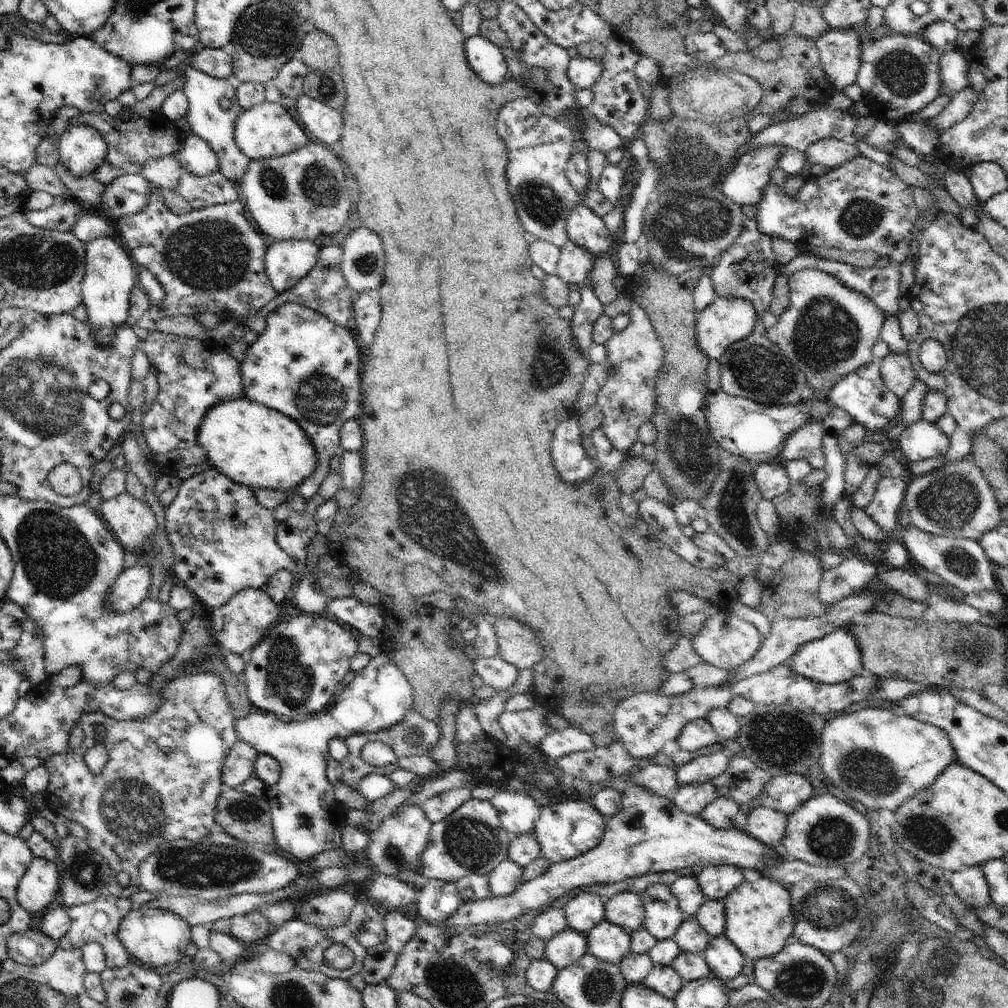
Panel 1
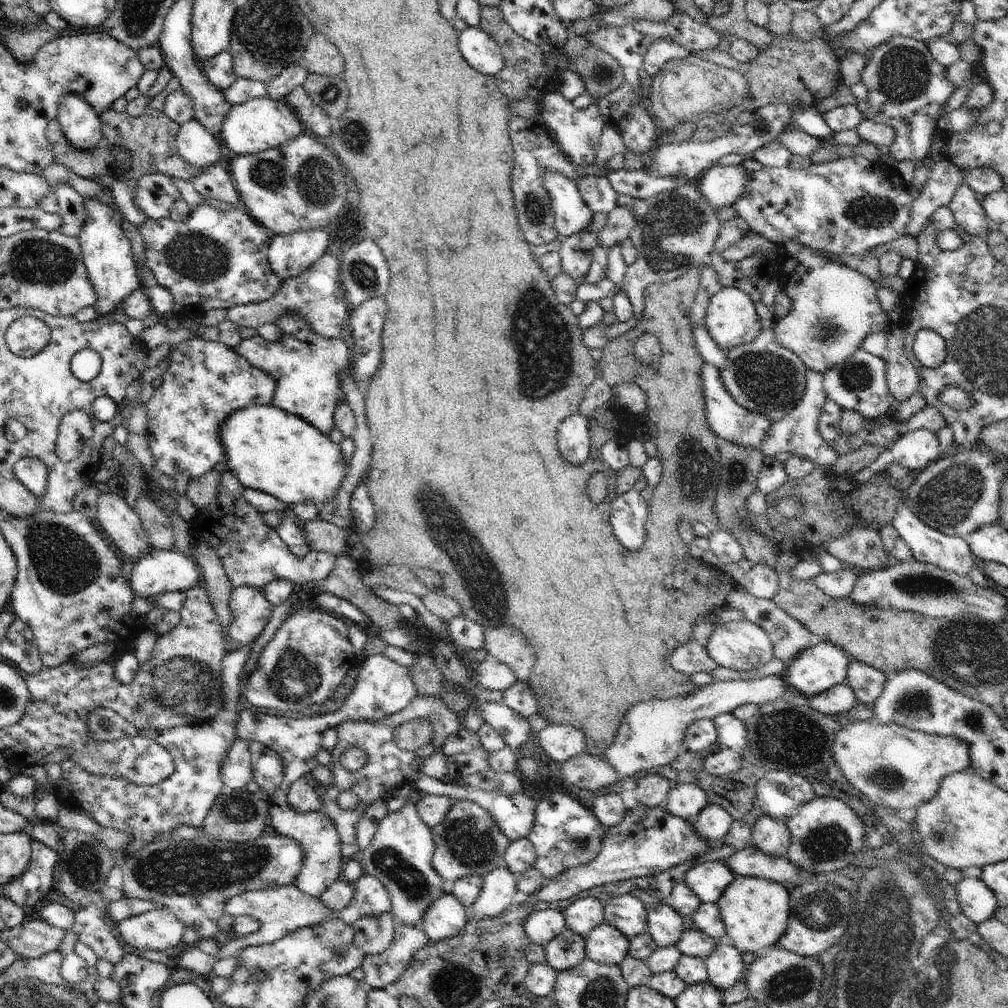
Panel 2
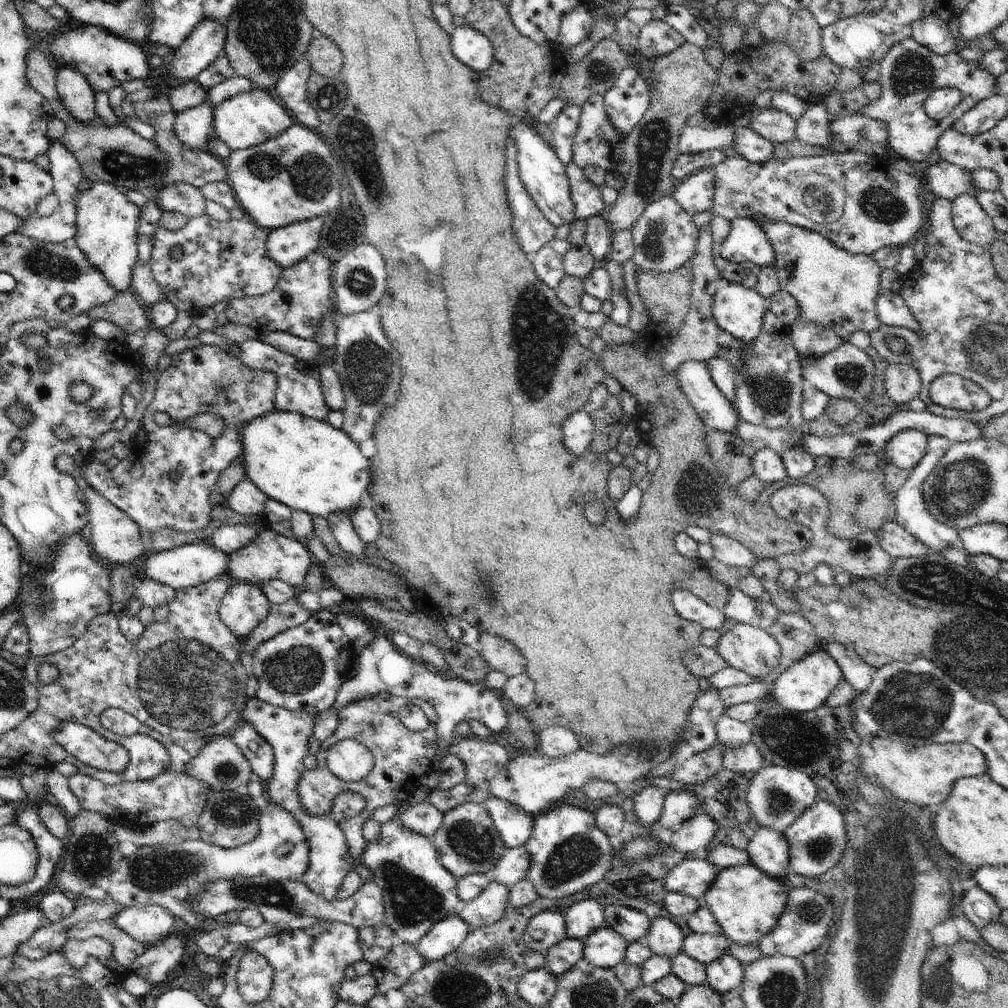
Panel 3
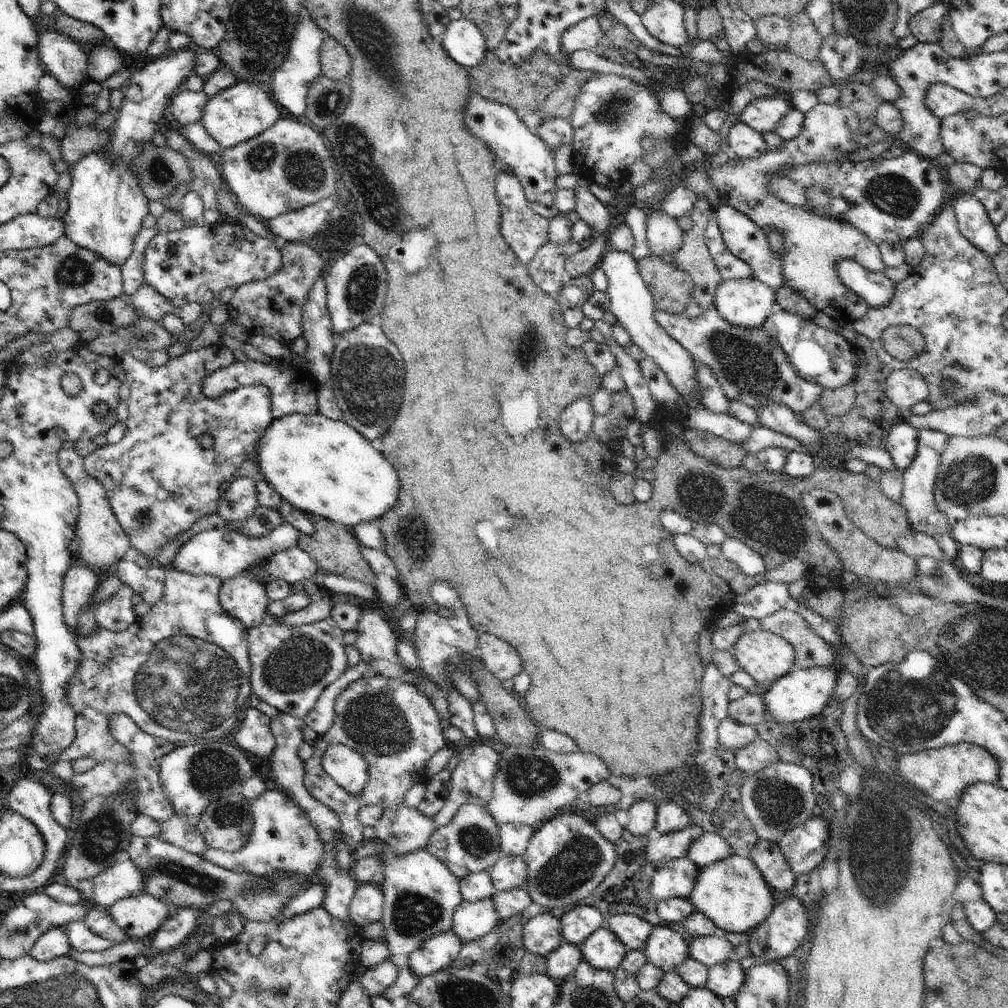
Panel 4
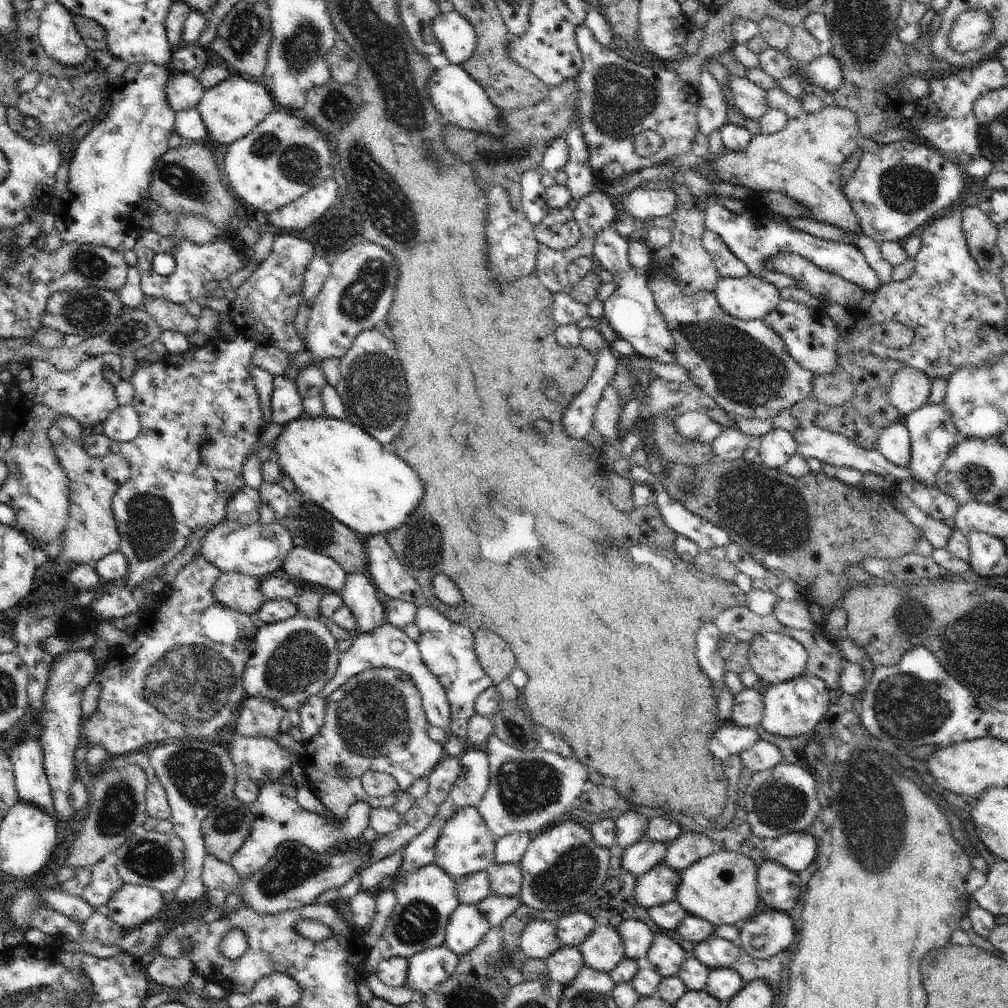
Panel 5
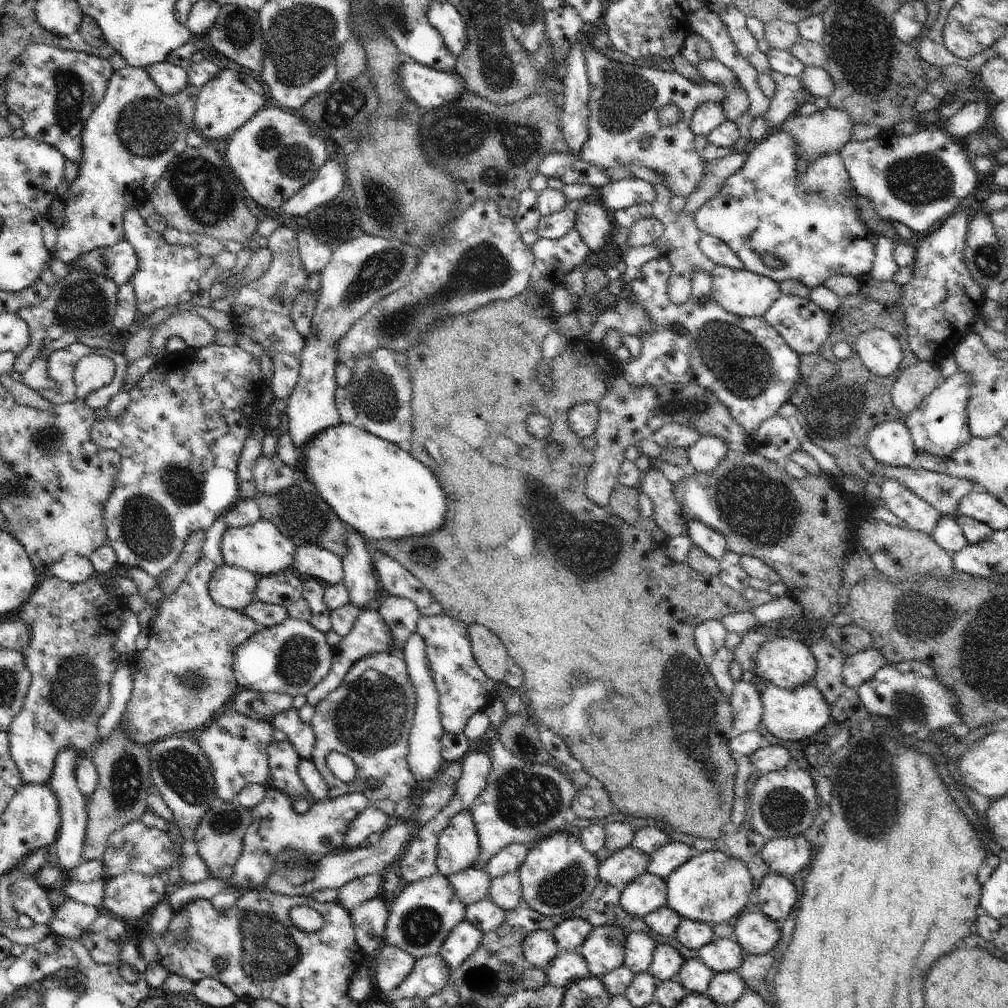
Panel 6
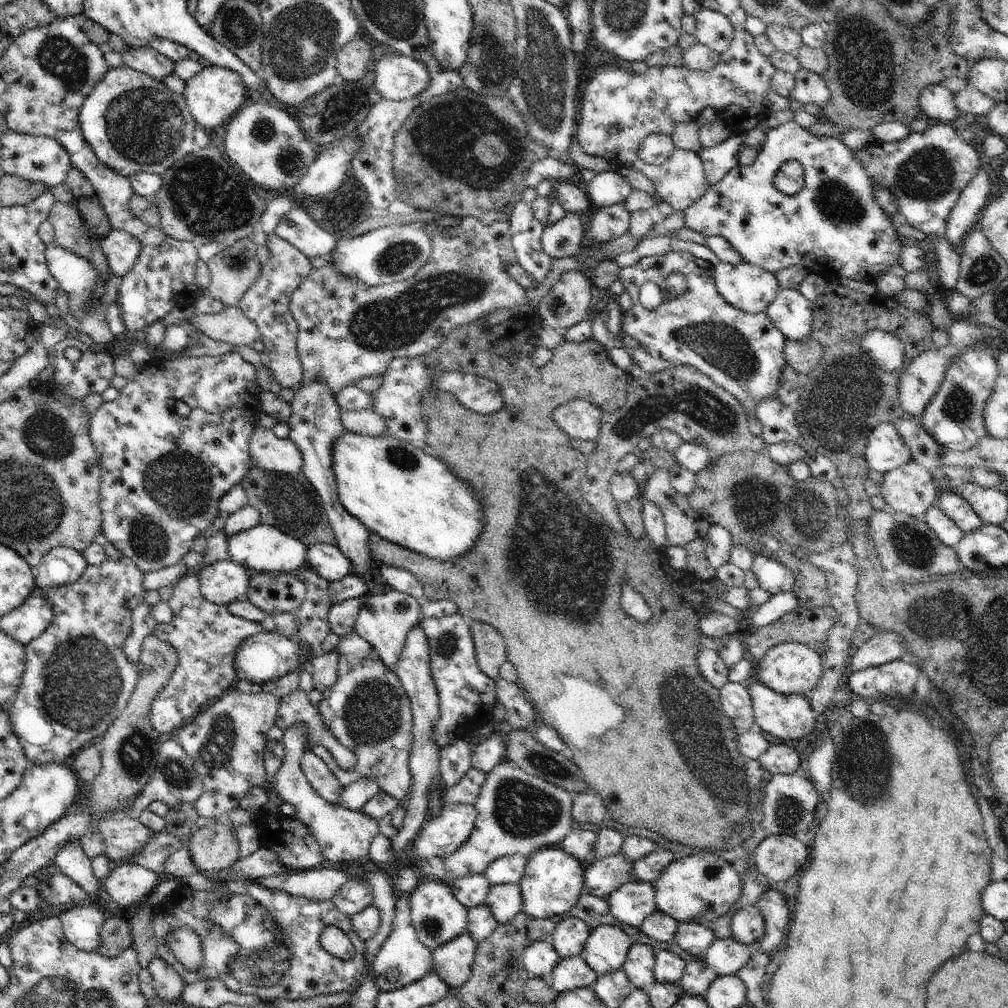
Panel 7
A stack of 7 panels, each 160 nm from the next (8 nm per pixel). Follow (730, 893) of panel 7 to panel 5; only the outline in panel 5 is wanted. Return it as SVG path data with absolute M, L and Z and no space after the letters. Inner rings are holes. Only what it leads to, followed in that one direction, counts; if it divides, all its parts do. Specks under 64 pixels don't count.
M719 849L681 872L675 899L687 914L706 919L713 925L740 925L762 908L757 889L755 862L744 853Z

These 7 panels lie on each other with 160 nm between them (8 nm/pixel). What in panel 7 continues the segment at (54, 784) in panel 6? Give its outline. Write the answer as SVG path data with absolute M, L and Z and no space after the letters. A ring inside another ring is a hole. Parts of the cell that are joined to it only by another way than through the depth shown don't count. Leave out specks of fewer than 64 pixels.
M74 837L64 844L63 848L52 860L61 872L69 876L78 886L96 902L102 890L102 883L94 876L91 860L84 854L79 838Z

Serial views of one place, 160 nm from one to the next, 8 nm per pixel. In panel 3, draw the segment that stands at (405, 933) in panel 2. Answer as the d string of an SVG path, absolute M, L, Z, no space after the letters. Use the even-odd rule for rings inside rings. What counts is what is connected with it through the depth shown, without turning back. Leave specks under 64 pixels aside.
M402 942L394 945L381 961L372 964L370 974L376 979L377 994L400 989L424 965L425 958L417 951L417 945Z

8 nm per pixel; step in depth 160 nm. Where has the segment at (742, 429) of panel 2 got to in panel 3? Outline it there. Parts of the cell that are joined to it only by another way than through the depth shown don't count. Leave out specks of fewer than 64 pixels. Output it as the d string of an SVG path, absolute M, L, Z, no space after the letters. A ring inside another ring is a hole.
M688 360L676 370L679 385L706 429L732 433L742 420L739 412L712 380L707 361Z

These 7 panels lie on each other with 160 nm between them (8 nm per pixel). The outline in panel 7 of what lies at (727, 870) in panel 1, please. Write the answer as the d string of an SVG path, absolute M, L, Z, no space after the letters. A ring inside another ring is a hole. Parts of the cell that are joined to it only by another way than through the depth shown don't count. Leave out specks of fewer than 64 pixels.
M630 880L607 896L612 916L622 924L640 928L657 911L655 888L650 881Z

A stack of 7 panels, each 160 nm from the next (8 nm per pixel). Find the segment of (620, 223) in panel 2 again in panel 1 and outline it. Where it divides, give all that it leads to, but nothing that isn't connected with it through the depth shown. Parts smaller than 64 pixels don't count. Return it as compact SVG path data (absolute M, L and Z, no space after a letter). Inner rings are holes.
M606 255L596 259L592 270L588 273L587 282L593 289L594 296L605 306L617 297L614 288L615 278L618 276L614 256Z

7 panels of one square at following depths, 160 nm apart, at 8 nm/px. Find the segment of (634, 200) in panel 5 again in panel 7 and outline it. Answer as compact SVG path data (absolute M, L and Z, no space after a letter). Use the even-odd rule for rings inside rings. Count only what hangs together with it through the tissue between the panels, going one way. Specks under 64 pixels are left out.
M604 171L584 186L593 208L611 207L624 203L634 190L631 182L613 171Z

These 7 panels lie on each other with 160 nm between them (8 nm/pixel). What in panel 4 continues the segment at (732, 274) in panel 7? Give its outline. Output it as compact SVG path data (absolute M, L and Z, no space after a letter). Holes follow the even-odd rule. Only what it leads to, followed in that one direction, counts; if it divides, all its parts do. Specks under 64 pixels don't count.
M754 276L723 280L716 289L713 305L734 326L762 328L776 309L775 289Z

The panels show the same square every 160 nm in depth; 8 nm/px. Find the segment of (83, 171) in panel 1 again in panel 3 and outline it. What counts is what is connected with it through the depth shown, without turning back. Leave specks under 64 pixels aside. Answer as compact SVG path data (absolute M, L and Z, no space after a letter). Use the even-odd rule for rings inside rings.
M70 67L56 70L57 93L62 106L82 124L90 125L97 121L95 105L96 93L92 90L87 78Z

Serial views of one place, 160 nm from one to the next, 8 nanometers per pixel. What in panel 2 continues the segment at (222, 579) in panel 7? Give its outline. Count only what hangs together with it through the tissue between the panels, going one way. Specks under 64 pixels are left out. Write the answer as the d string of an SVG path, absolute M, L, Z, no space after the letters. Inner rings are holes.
M246 585L231 590L228 604L232 622L227 634L239 646L252 644L264 632L274 612L261 589Z

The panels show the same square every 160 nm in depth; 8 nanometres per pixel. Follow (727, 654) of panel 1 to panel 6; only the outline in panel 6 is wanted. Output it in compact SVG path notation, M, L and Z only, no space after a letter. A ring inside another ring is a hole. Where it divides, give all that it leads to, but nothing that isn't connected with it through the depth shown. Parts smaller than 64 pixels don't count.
M786 633L762 643L754 662L755 675L785 689L812 682L817 667L817 660L803 639Z

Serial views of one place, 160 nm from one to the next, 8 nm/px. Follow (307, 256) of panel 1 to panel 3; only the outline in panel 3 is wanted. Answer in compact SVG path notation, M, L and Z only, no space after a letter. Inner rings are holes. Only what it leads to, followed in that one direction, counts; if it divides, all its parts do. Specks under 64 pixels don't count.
M322 215L269 230L265 242L269 257L284 270L296 266L309 254L318 251L324 219L325 215Z

